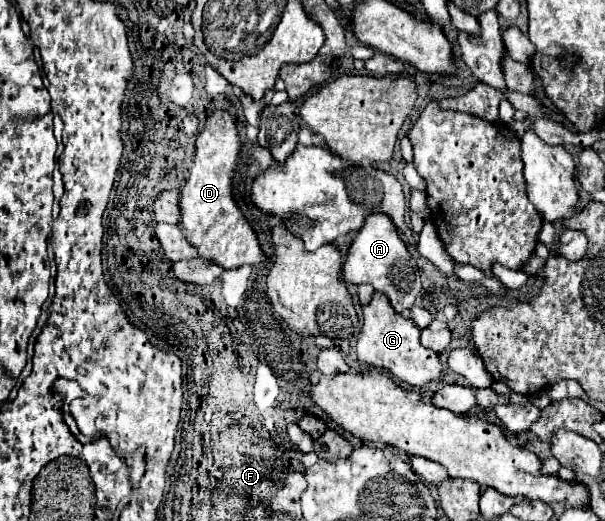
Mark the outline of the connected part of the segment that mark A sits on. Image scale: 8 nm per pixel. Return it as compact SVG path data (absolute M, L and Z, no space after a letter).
M372 213L364 219L364 225L360 227L352 245L348 247L348 255L342 267L342 277L346 283L352 285L370 283L376 291L384 293L390 299L390 305L398 313L412 307L416 297L422 295L420 269L412 259L412 255L408 253L402 239L398 237L392 219L384 213Z

